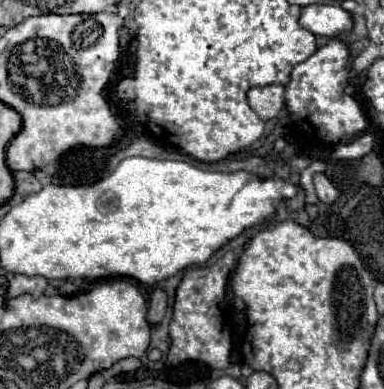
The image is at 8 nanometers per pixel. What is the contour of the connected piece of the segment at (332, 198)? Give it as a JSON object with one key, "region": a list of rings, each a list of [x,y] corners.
{"region":[[[324,173],[314,175],[314,185],[316,185],[316,195],[322,203],[336,203],[338,201],[338,191],[336,187],[324,177]]]}

